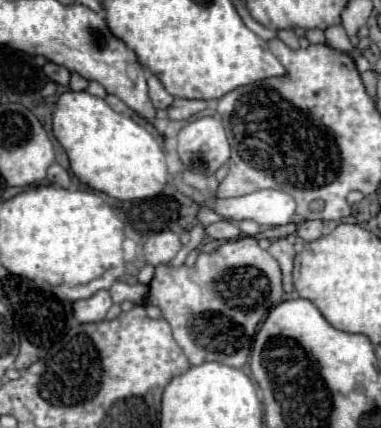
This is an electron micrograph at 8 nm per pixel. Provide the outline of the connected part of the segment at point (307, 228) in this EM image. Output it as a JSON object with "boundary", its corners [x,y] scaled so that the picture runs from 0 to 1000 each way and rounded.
{"boundary":[[[801,514],[785,523],[780,533],[780,547],[801,561],[801,565],[816,565],[816,561],[832,561],[843,556],[843,542],[848,537],[848,519],[843,514]]]}

